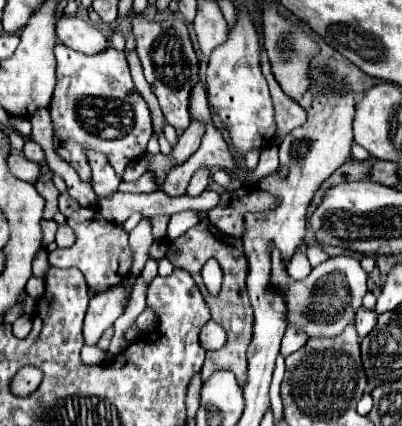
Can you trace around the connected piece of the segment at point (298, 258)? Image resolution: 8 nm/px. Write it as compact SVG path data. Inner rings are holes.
M297 250L297 252L293 254L293 258L291 258L289 266L287 266L287 272L289 272L289 276L291 276L293 280L299 280L299 278L307 278L307 276L309 276L311 264L309 264L307 256L305 256L301 250Z

